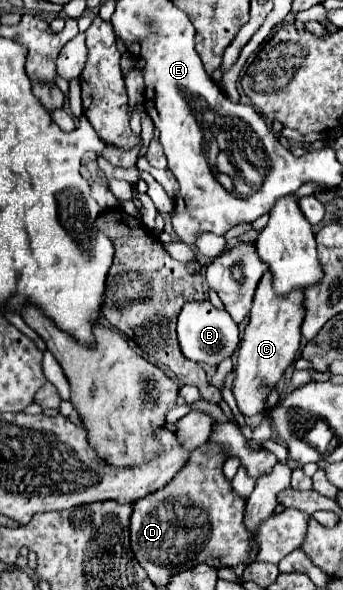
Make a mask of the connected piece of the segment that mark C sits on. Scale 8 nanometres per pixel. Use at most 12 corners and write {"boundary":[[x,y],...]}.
{"boundary":[[265,271],[237,349],[243,417],[295,361],[305,291],[273,291]]}

